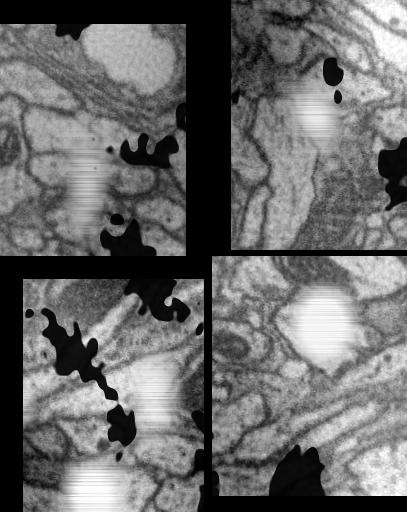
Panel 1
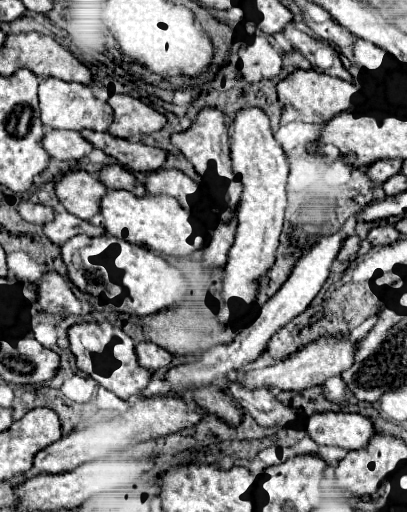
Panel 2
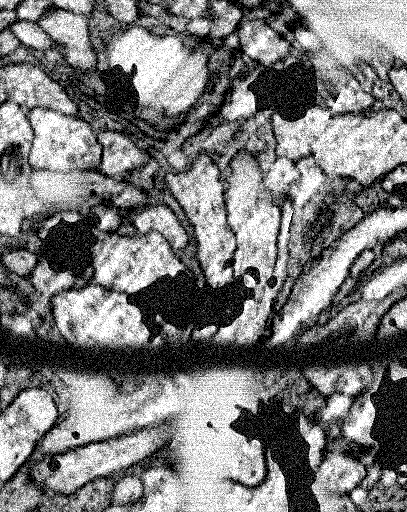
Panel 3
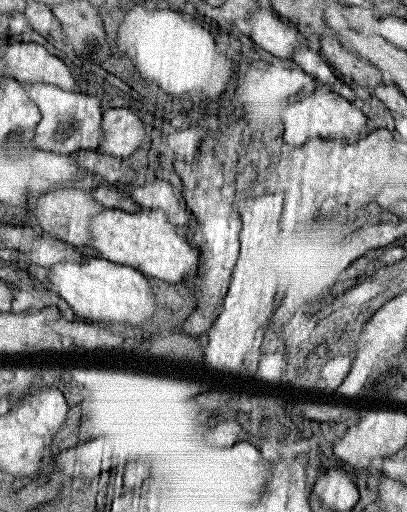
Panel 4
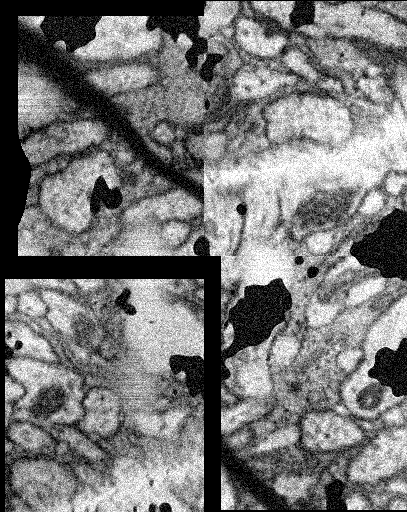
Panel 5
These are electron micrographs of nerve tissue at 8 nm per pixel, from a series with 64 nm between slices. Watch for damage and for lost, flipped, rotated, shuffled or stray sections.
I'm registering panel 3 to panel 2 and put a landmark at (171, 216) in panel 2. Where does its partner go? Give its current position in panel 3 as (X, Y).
(164, 262)

